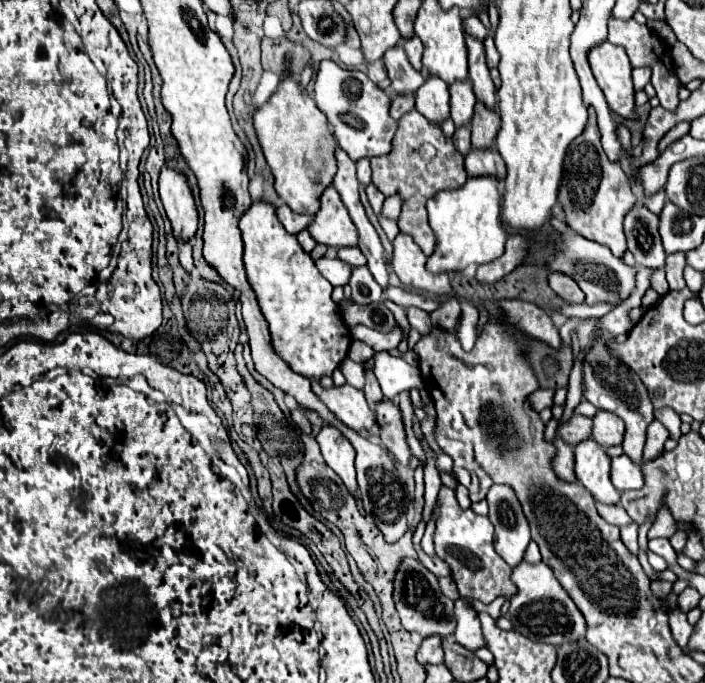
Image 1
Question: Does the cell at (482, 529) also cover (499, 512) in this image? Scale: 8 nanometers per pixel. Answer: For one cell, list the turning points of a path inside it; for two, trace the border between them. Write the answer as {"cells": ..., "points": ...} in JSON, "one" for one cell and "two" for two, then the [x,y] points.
{"cells":"two","points":[[487,516],[493,524],[493,529],[495,529],[493,537],[494,550],[504,559],[508,566],[512,567]]}

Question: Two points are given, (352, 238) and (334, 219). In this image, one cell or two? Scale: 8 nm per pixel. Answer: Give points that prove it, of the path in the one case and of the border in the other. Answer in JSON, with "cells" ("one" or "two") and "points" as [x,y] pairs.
{"cells":"one","points":[[340,231]]}

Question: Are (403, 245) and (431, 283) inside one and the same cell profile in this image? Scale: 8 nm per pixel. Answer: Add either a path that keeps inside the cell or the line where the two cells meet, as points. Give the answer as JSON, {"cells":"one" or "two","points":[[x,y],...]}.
{"cells":"one","points":[[411,270]]}

